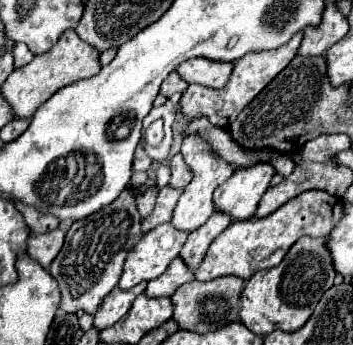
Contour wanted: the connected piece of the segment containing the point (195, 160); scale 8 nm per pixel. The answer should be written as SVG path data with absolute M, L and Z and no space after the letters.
M191 135L183 141L183 147L181 147L181 155L183 155L183 161L185 165L189 165L191 169L191 175L193 179L189 181L189 185L183 189L175 209L173 209L173 219L171 219L171 225L175 225L175 229L179 231L195 231L199 229L211 215L213 215L213 191L215 187L219 187L223 181L227 181L227 177L231 177L233 173L233 167L229 163L225 163L217 153L211 151L211 147L201 141L201 137L197 135Z

